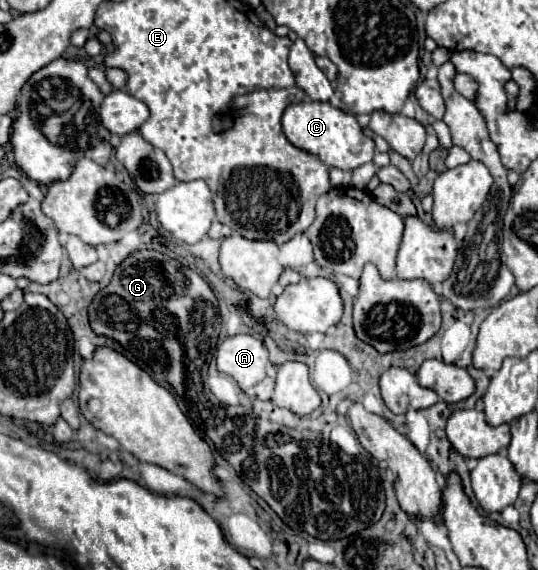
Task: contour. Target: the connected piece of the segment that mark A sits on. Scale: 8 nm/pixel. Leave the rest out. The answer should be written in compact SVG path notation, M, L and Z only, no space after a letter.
M233 335L217 345L217 371L233 377L247 391L265 379L269 351L253 335Z

